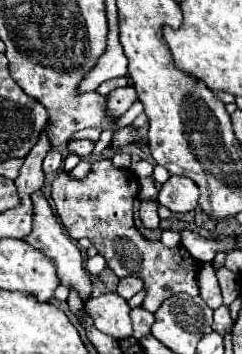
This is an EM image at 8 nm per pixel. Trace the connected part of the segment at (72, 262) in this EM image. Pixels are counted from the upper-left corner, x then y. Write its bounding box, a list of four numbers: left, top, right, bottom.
[23,192,93,302]

